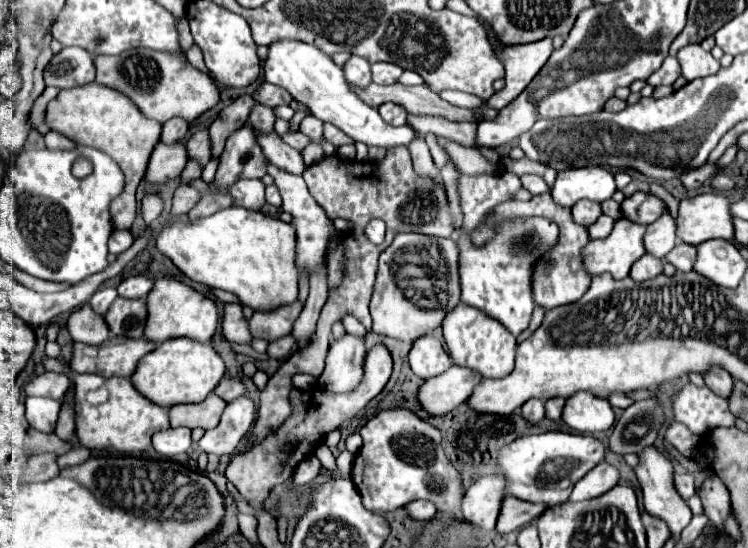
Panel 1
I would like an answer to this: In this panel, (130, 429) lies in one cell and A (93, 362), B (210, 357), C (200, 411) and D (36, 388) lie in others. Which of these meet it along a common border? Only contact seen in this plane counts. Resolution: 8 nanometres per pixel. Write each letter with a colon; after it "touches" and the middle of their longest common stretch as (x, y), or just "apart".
A: touches (96, 374)
B: touches (144, 395)
C: touches (168, 417)
D: touches (60, 373)

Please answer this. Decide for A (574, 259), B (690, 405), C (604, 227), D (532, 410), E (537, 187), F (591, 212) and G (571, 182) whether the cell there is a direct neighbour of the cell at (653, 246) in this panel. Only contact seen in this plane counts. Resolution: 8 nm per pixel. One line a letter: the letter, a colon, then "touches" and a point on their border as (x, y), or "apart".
A: apart
B: apart
C: apart
D: apart
E: apart
F: apart
G: apart

